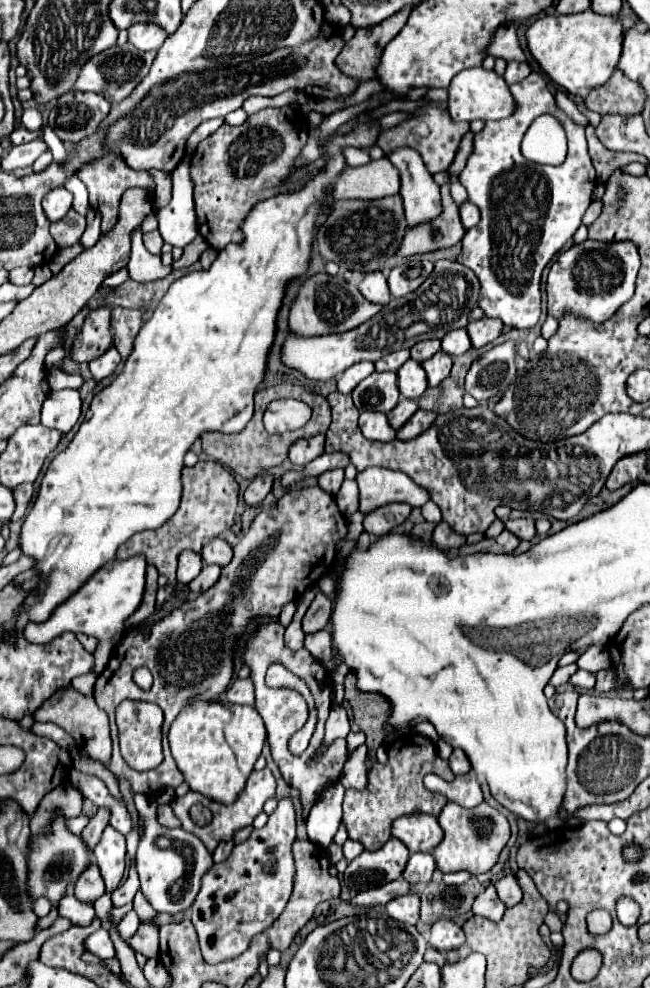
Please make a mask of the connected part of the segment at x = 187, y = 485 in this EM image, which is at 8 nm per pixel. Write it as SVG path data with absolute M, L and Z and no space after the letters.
M200 460L192 468L182 468L182 500L176 514L156 530L136 532L126 544L118 548L120 560L134 554L144 554L148 564L154 564L160 574L168 578L168 584L176 584L176 566L182 550L200 550L204 540L222 536L232 524L238 506L238 482L234 476L214 460Z

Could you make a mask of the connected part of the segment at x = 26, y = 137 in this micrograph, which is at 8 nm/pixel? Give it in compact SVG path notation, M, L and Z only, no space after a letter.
M20 127L10 134L9 139L13 145L20 145L35 140L36 138L40 138L42 137L42 135L43 135L42 128L40 128L37 131L30 132L23 127Z

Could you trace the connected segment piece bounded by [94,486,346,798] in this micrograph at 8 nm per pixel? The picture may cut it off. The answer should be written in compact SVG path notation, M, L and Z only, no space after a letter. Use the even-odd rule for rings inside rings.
M318 486L292 488L274 508L266 508L254 518L244 538L234 546L232 562L222 568L220 580L210 590L200 594L196 600L184 602L160 622L152 624L148 636L144 636L140 628L128 628L124 632L124 638L116 644L106 670L96 680L94 698L96 704L110 716L110 732L114 742L110 770L116 778L128 778L132 792L144 792L154 798L160 786L178 788L184 782L184 776L178 770L168 746L170 724L196 696L200 696L200 700L218 700L220 692L224 692L232 680L234 650L242 634L248 630L248 624L254 620L278 620L278 614L286 602L294 600L296 594L302 594L316 580L320 580L324 572L328 572L328 566L336 560L340 530L346 530L346 518L342 516L340 520L340 510L332 494L326 494ZM138 666L146 666L154 676L154 684L148 692L140 690L132 682L132 672ZM126 698L153 702L160 706L164 714L164 759L154 770L136 772L126 766L126 760L120 756L114 710Z

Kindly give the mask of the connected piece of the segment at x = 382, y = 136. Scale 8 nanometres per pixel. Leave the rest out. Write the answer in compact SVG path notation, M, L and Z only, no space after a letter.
M428 102L422 108L418 108L416 112L412 112L412 116L406 122L402 122L394 128L382 130L378 134L376 144L384 150L384 154L390 154L390 150L396 150L396 148L402 148L402 146L416 148L420 152L428 172L436 174L436 172L446 172L448 170L448 166L452 164L452 160L456 156L458 144L460 144L462 136L468 132L468 128L470 128L468 122L454 122L450 118L450 114L446 114L446 104Z

